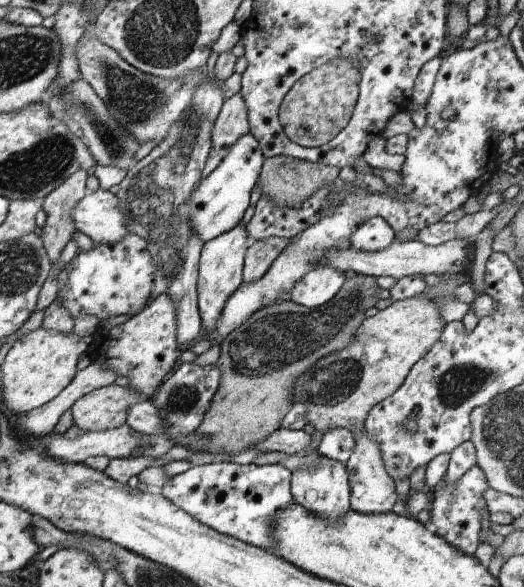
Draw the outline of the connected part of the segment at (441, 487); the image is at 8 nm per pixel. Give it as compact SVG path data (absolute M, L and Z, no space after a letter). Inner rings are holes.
M477 464L473 468L469 468L455 484L447 484L445 476L443 476L441 482L434 487L435 498L431 516L433 526L436 528L435 532L441 538L445 538L451 546L461 550L463 554L472 556L477 550L482 520L485 513L490 512L483 494L489 488L486 476Z

